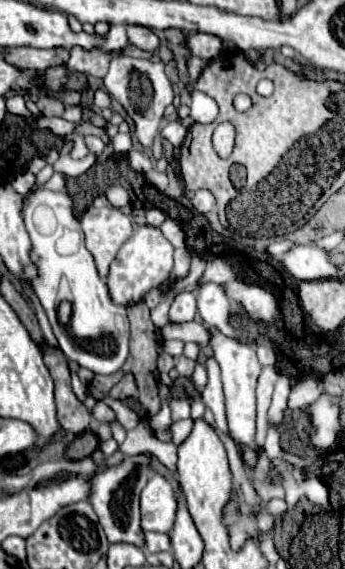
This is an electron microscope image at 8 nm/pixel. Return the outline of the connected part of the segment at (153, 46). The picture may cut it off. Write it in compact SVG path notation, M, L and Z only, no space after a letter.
M129 25L127 27L127 35L129 35L129 43L133 43L135 47L139 47L143 51L157 51L157 47L159 47L159 39L147 27Z

